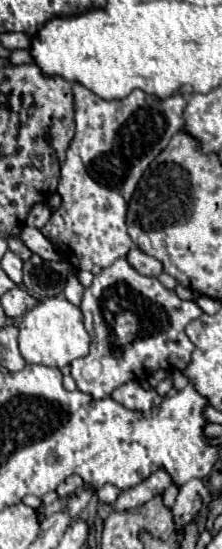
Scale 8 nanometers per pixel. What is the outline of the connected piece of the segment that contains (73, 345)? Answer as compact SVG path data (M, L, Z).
M43 299L37 307L27 311L19 323L19 351L27 363L65 367L73 359L85 357L89 353L89 333L83 325L83 313L79 307L71 305L67 299Z

